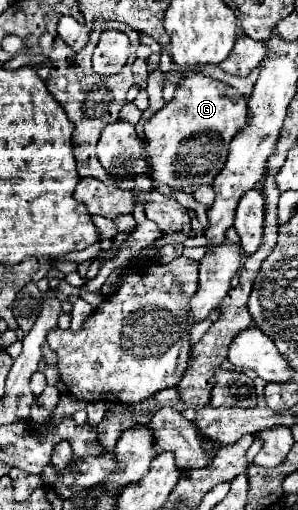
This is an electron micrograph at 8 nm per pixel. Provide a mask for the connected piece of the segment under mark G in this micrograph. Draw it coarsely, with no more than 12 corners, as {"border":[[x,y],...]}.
{"border":[[185,77],[145,123],[153,187],[213,183],[247,99]]}

